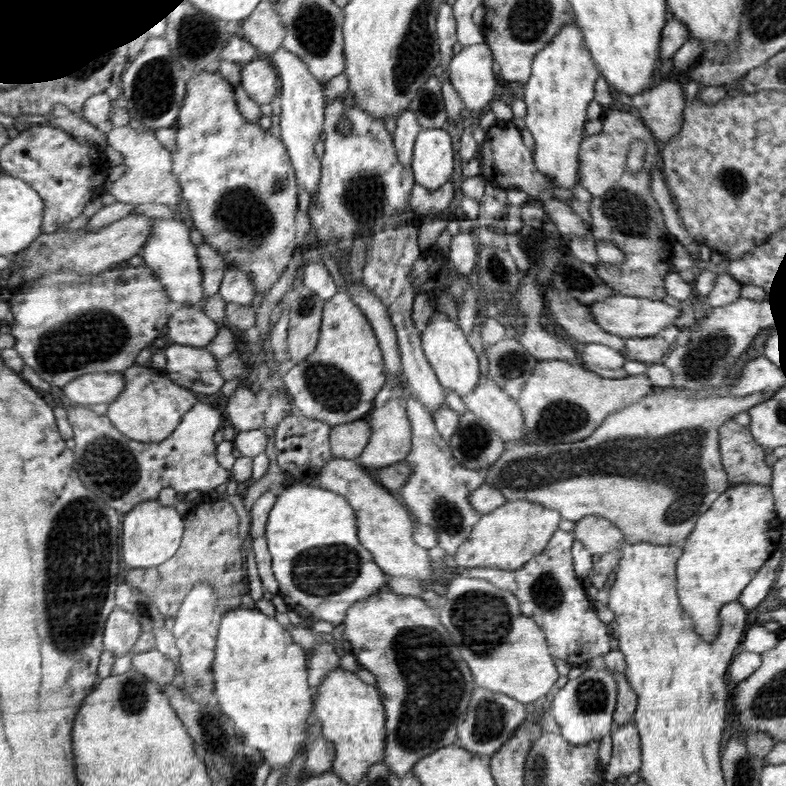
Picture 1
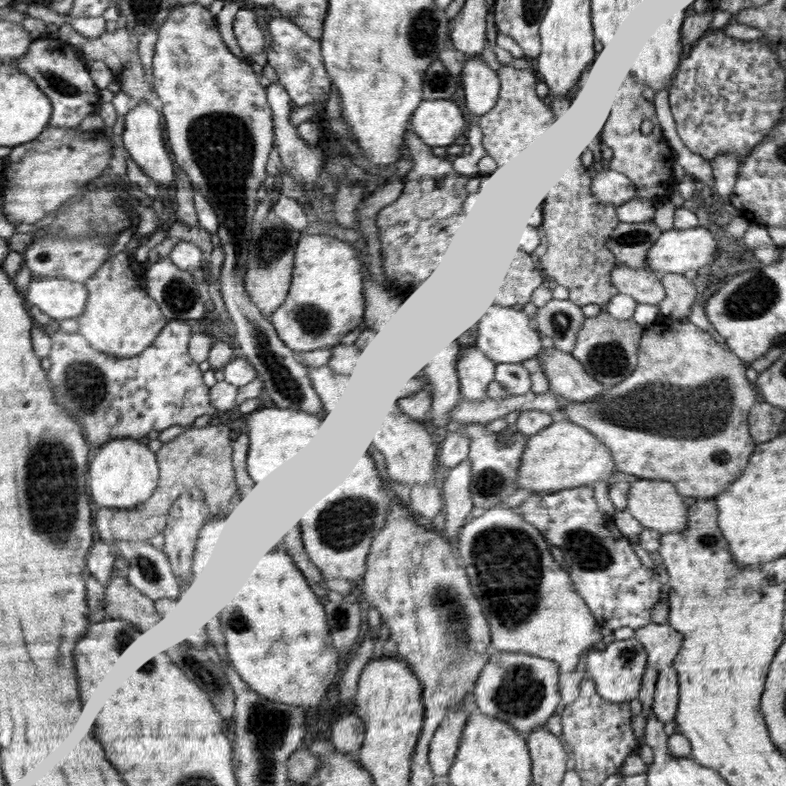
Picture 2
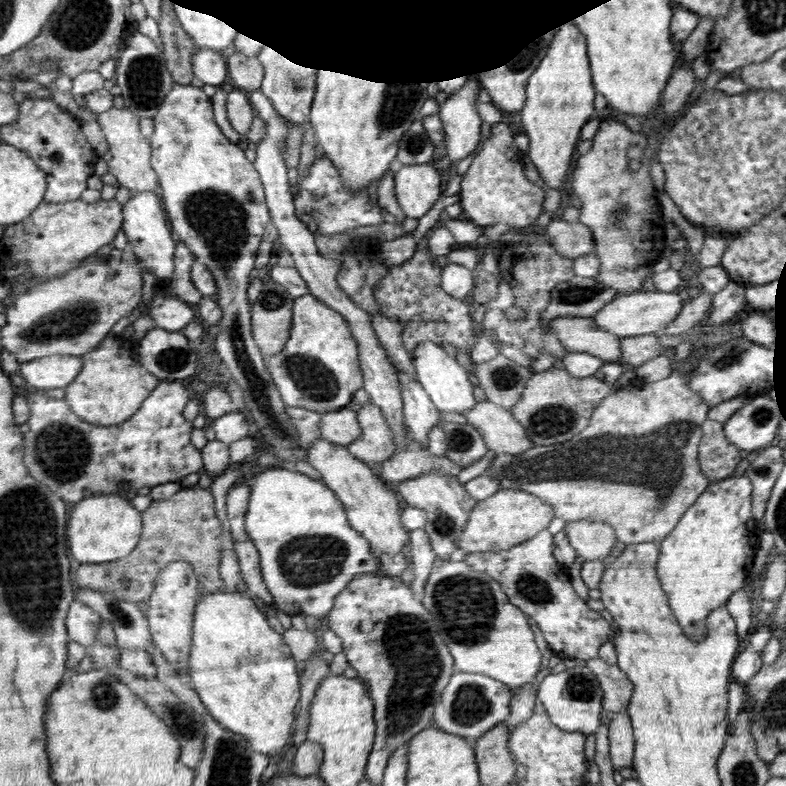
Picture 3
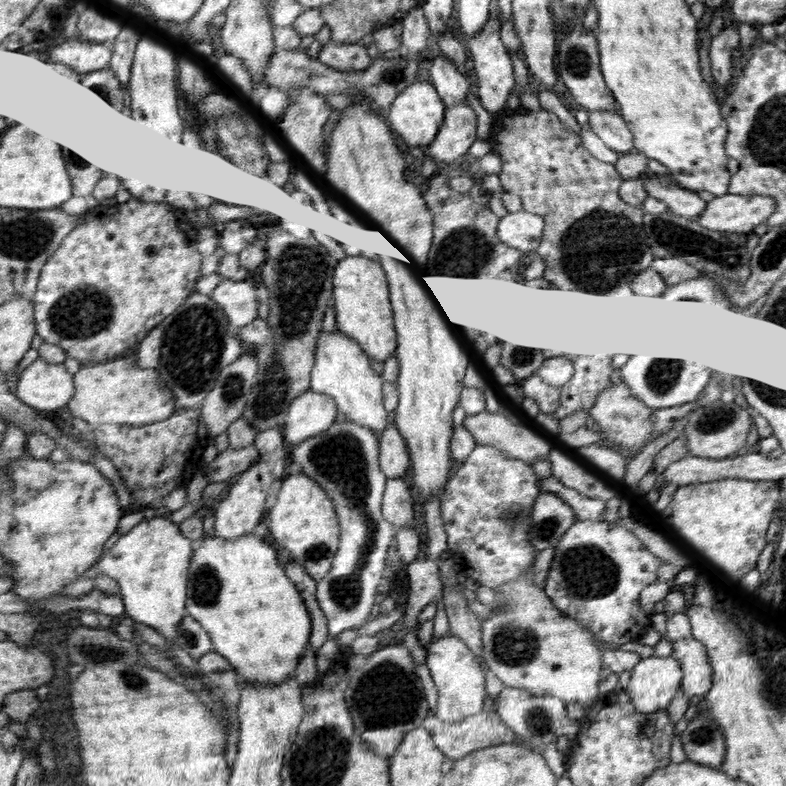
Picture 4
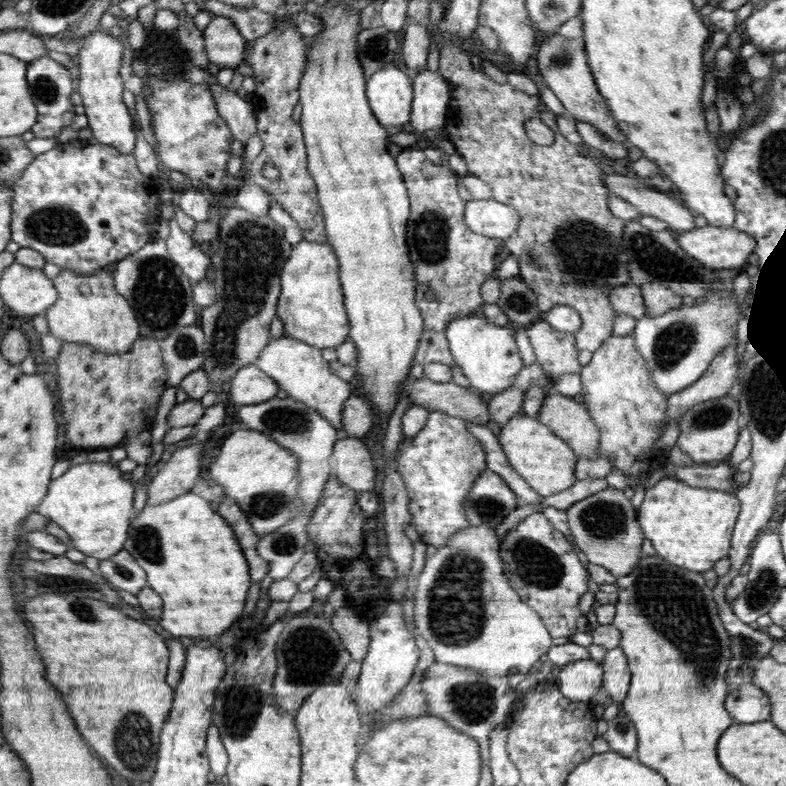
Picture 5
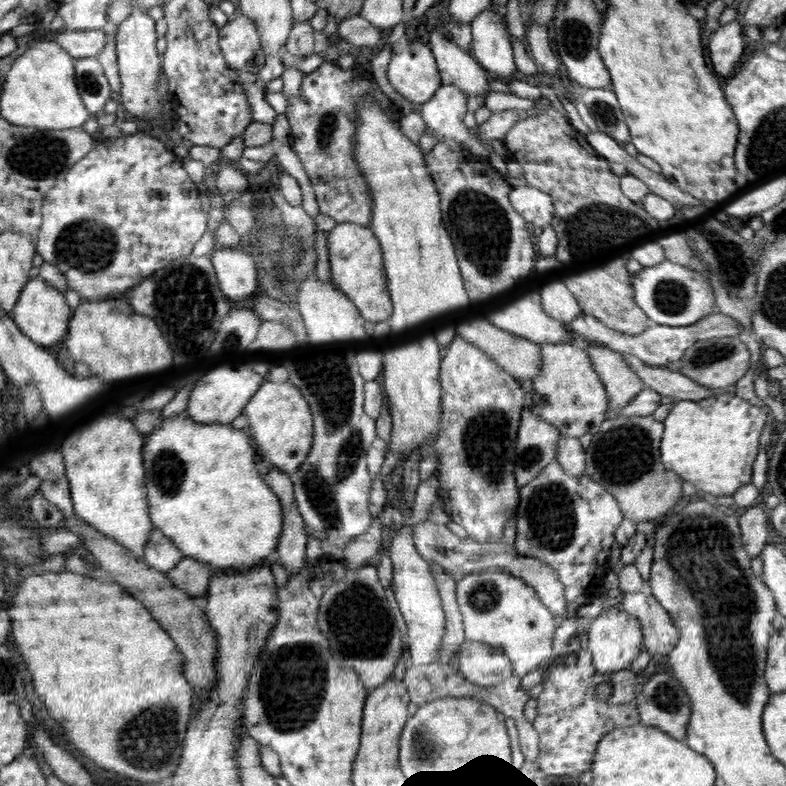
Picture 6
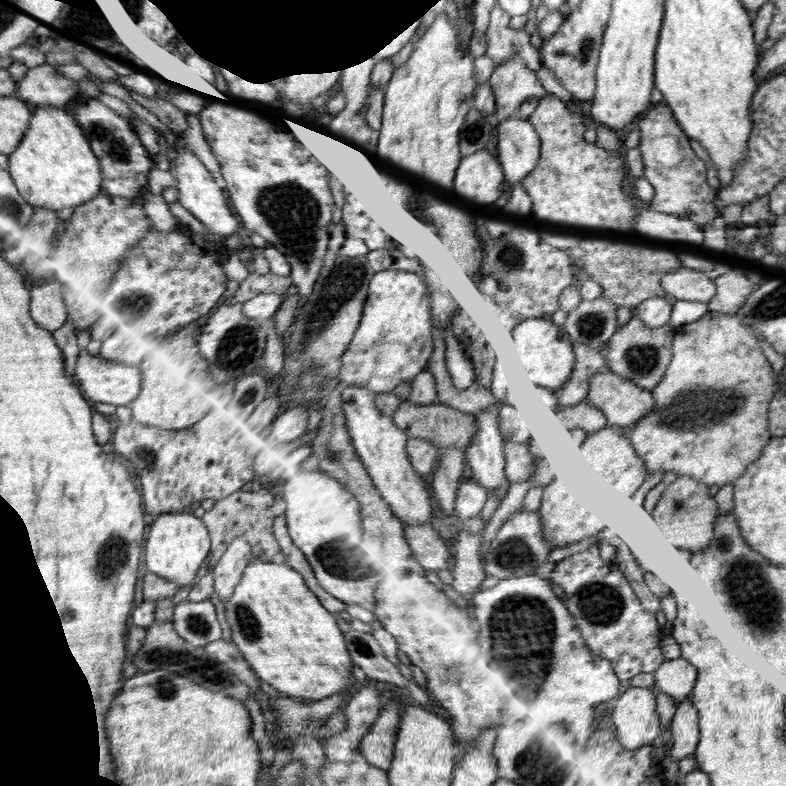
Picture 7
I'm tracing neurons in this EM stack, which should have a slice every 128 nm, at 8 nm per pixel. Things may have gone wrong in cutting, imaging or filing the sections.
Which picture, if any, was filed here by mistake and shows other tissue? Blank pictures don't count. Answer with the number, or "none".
none

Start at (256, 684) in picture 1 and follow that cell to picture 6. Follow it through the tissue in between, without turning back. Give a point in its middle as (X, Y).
(204, 493)

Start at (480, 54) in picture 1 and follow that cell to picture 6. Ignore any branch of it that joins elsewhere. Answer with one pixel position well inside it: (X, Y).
(444, 115)

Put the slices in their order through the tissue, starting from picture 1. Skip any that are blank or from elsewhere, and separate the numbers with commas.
1, 3, 2, 7, 5, 4, 6

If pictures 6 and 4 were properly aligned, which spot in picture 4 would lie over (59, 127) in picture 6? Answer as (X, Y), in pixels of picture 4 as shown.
(50, 201)

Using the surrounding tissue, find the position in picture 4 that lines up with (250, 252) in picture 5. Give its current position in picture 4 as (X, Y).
(298, 273)

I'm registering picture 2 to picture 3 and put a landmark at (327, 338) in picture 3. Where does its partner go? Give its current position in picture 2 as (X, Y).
(330, 278)

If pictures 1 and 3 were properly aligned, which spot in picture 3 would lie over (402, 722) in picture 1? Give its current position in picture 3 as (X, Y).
(387, 711)

